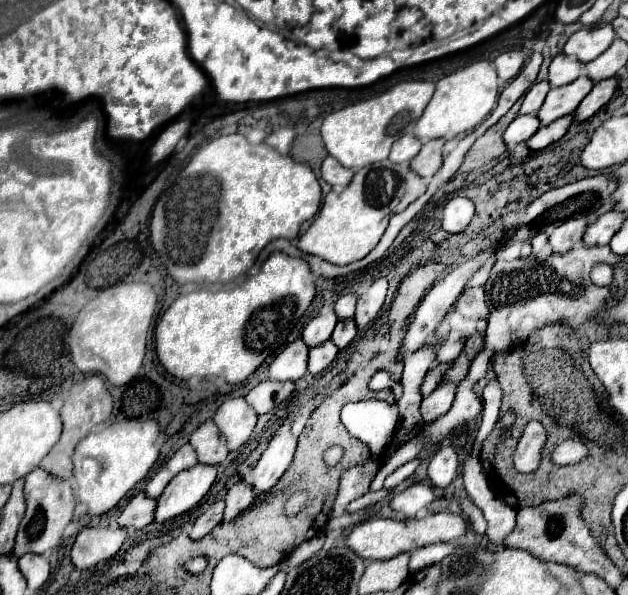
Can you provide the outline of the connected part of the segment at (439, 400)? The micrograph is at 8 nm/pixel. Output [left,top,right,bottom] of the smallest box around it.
[422,381,458,423]

